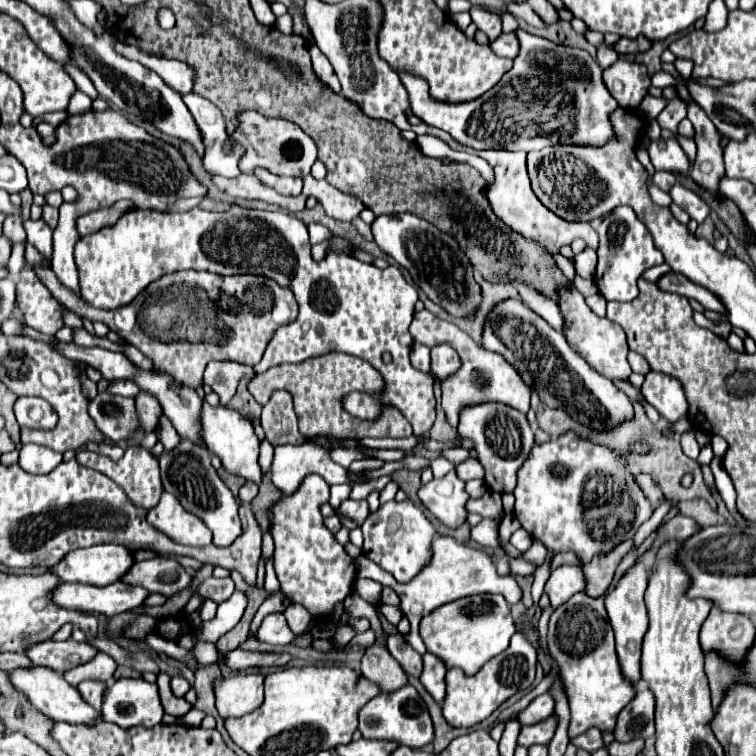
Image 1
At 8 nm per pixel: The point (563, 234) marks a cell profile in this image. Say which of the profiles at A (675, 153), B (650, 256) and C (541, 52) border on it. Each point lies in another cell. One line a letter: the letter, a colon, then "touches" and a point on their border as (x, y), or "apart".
A: apart
B: touches (596, 233)
C: touches (500, 148)

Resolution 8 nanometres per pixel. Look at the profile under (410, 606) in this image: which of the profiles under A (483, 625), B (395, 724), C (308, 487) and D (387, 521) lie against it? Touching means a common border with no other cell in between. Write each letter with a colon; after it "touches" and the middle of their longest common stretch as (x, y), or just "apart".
A: touches (453, 601)
B: apart
C: touches (355, 567)
D: touches (392, 573)

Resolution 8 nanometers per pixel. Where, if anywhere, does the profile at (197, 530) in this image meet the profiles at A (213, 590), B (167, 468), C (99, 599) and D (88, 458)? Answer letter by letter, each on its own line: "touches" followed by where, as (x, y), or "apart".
A: apart
B: touches (191, 513)
C: apart
D: touches (157, 503)

